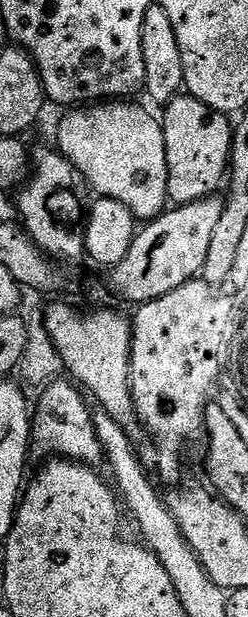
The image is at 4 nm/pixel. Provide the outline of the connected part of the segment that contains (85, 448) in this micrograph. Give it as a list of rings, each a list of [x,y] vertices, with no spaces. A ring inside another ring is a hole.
[[[56,379],[42,386],[43,394],[39,397],[39,402],[34,402],[33,412],[31,413],[31,444],[30,452],[35,453],[42,459],[66,459],[68,461],[77,461],[80,465],[95,467],[104,460],[103,448],[101,441],[97,439],[97,431],[95,430],[95,421],[92,410],[87,410],[88,402],[76,388],[65,379]]]

